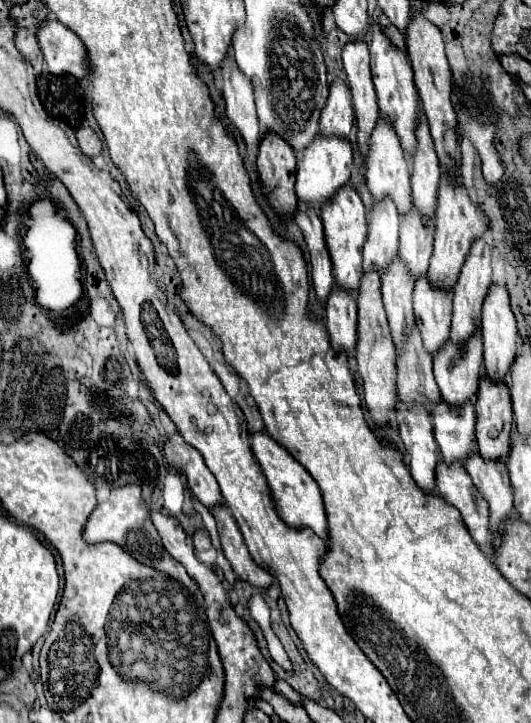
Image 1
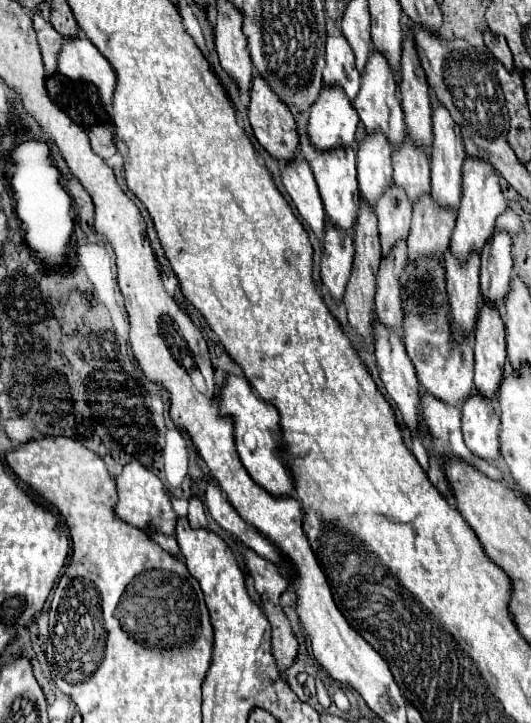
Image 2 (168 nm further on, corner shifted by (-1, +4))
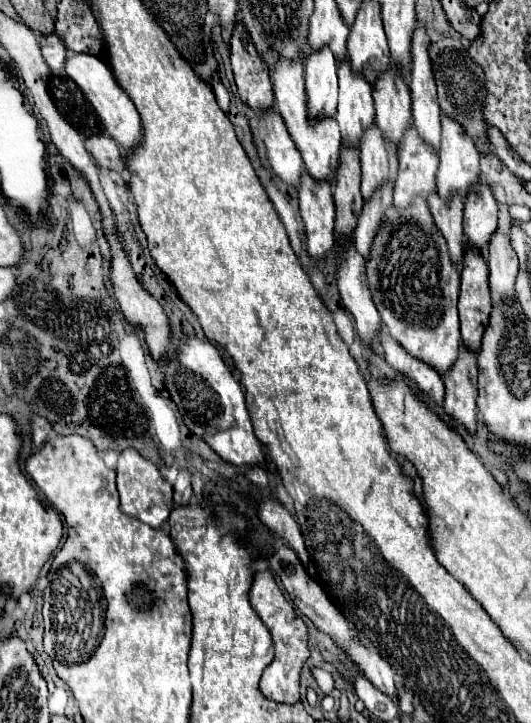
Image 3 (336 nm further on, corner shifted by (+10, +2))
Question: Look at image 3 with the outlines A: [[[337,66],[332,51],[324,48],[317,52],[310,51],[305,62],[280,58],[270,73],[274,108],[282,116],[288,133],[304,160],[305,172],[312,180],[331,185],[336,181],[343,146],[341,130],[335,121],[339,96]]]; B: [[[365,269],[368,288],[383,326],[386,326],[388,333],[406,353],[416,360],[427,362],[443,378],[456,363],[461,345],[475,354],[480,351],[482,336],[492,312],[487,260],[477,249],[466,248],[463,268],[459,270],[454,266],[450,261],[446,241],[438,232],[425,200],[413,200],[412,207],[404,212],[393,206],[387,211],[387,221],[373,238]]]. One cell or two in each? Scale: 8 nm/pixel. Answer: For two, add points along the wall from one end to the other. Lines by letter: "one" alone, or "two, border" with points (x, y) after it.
A: two, border (303, 62), (307, 116), (311, 120), (321, 116), (334, 118)
B: two, border (460, 270), (457, 311), (463, 344)

